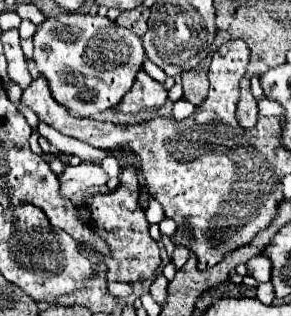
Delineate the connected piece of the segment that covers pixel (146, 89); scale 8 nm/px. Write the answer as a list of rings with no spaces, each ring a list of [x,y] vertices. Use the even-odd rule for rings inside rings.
[[[142,70],[134,78],[134,84],[132,84],[130,92],[126,92],[126,96],[120,100],[118,106],[114,106],[114,110],[124,112],[124,114],[138,114],[140,110],[156,110],[166,100],[168,100],[166,88],[160,82],[152,80]]]

